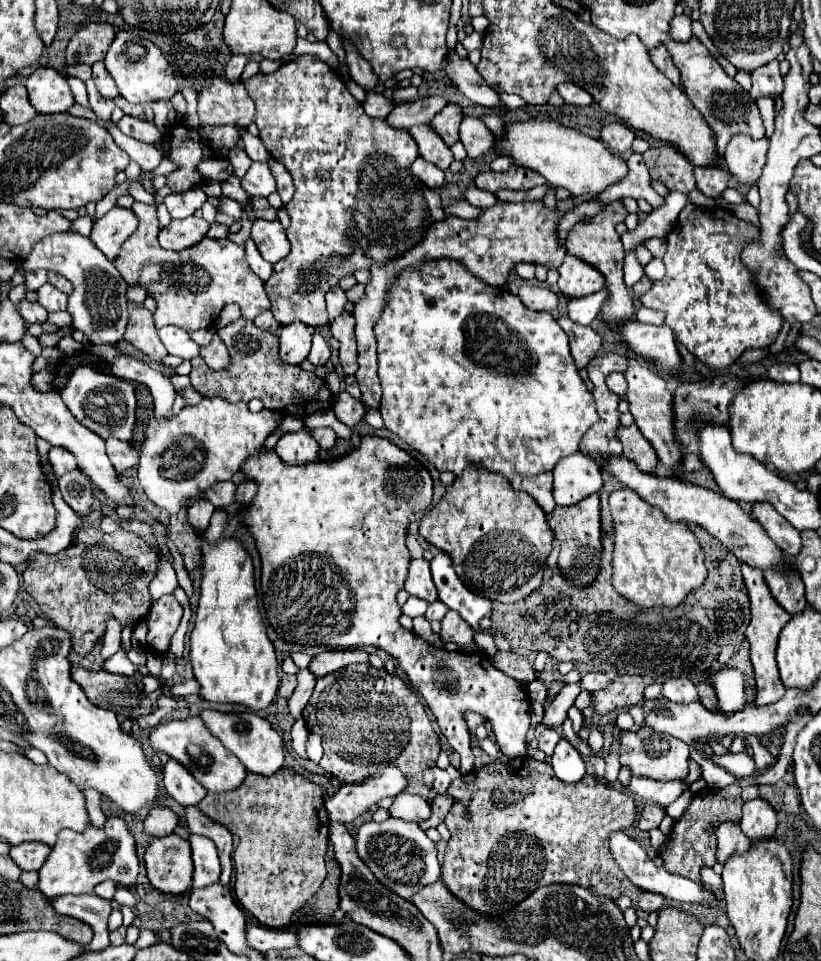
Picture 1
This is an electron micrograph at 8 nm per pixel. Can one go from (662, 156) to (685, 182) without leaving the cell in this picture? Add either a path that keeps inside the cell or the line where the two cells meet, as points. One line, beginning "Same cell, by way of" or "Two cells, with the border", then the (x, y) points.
Same cell, by way of (682, 166)

